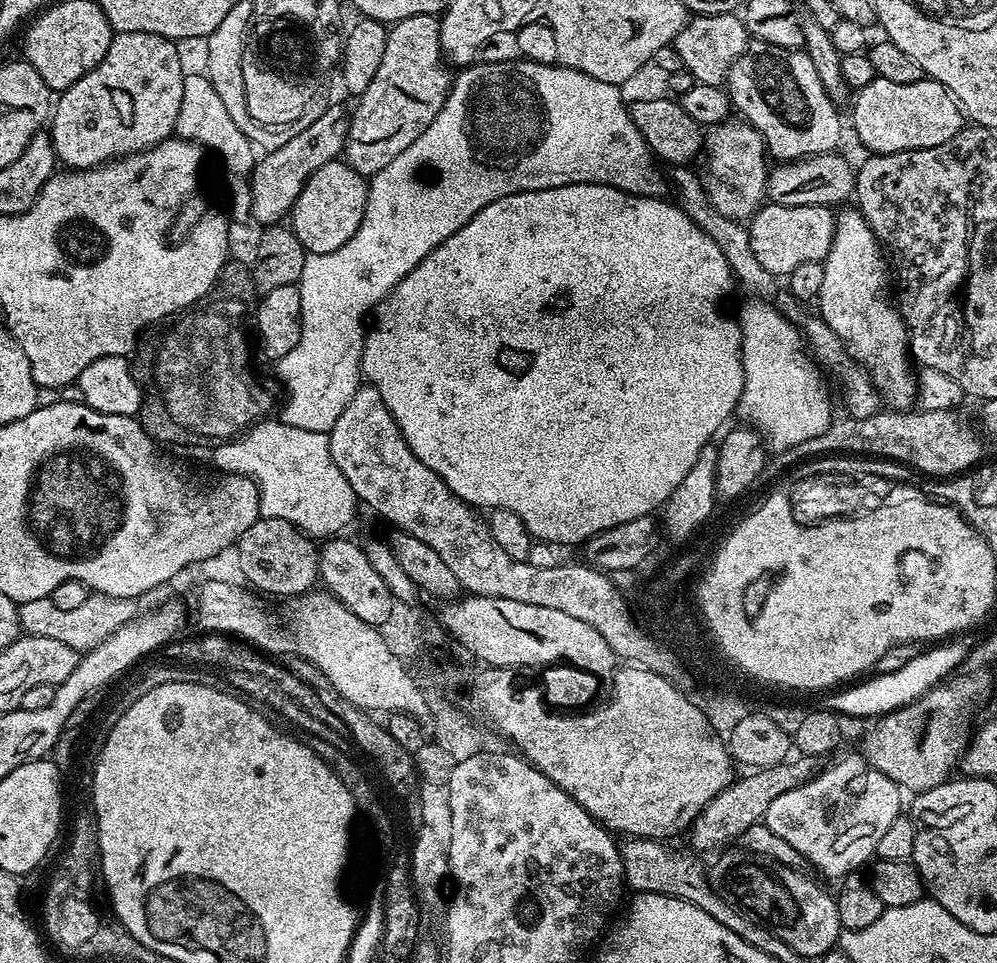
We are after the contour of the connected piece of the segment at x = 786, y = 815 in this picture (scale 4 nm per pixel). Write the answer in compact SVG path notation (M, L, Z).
M860 754L844 756L833 768L827 768L802 786L778 794L770 802L763 823L778 838L790 842L809 865L828 876L843 878L875 857L882 834L894 818L902 815L902 790L886 774L869 766Z

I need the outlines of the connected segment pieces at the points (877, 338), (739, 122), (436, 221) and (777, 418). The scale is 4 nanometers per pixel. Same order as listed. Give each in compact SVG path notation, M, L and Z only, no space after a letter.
M844 206L836 212L836 233L834 234L834 242L832 248L828 251L828 256L822 261L826 275L822 277L822 290L820 291L820 298L818 301L818 315L821 320L825 320L830 326L830 330L834 330L834 334L840 340L840 343L844 346L844 351L849 357L853 356L855 363L859 365L863 371L867 372L868 378L871 381L871 386L878 393L879 399L884 400L889 409L892 410L908 410L917 403L918 400L918 372L914 367L914 361L910 355L910 349L908 346L908 328L904 324L904 320L899 314L897 305L890 299L890 268L886 263L886 252L882 247L879 240L870 230L870 226L866 222L866 218L860 212L859 208L855 206Z
M729 118L723 124L711 125L702 140L703 160L704 165L698 168L698 175L714 210L718 210L718 214L726 214L726 218L731 220L751 220L768 194L770 160L760 131L740 118Z
M523 58L511 59L496 60L493 64L473 62L461 67L455 73L452 88L448 92L442 110L438 110L438 118L434 118L434 122L430 122L430 126L426 126L426 130L422 134L418 134L418 138L414 138L414 142L410 142L410 146L406 146L406 150L402 150L402 154L398 154L398 158L394 158L394 162L390 162L390 166L382 166L382 170L378 170L376 175L371 177L368 185L366 210L354 238L350 238L350 242L346 242L346 246L338 246L338 250L334 250L330 254L309 252L305 255L304 273L298 285L300 290L300 341L298 346L294 346L294 350L290 350L290 354L286 354L278 362L280 376L284 379L285 386L288 387L288 405L282 412L282 418L290 426L298 426L298 430L331 432L334 422L338 422L338 414L342 414L342 410L346 410L350 398L354 398L356 389L362 384L360 359L366 335L364 315L367 312L369 315L377 304L382 303L390 294L390 290L394 290L394 286L398 286L398 282L402 282L402 278L406 278L406 274L410 274L410 270L414 270L414 266L418 266L418 262L422 262L422 258L426 258L442 241L450 238L450 234L462 230L462 226L466 226L466 222L470 222L470 218L474 218L474 214L478 214L478 210L490 206L490 202L498 202L498 198L510 194L550 190L567 184L601 184L602 186L612 186L635 196L660 198L665 195L665 177L664 180L660 177L660 172L656 169L657 161L651 150L648 149L647 142L642 138L638 126L634 126L629 105L626 100L624 104L624 96L620 93L623 91L617 85L610 82L598 82L598 78L590 78L590 74L582 74L578 70L570 70L557 64L543 64L537 60Z
M752 299L756 300L742 305L740 316L738 315L744 371L744 389L740 395L738 416L744 419L741 421L747 422L760 433L765 445L770 446L773 453L785 452L787 448L798 446L810 438L818 438L832 425L832 400L828 397L828 388L824 385L823 378L820 377L821 369L802 347L801 329L789 320L775 303L763 304L760 301L763 299Z

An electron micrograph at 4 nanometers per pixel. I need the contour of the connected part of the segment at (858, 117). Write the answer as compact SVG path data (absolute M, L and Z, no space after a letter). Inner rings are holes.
M877 76L855 93L852 104L852 128L869 149L881 156L902 150L926 150L950 142L966 126L960 103L937 80L921 78L918 82L899 84Z

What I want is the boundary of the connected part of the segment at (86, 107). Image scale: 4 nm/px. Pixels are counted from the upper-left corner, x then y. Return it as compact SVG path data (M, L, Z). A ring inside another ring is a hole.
M115 33L110 50L106 50L106 58L102 58L94 70L78 78L74 86L59 93L50 113L50 135L57 161L65 169L97 168L109 160L119 160L122 156L153 148L175 133L178 110L182 110L182 86L186 75L186 67L176 48L179 48L177 41L158 34Z

